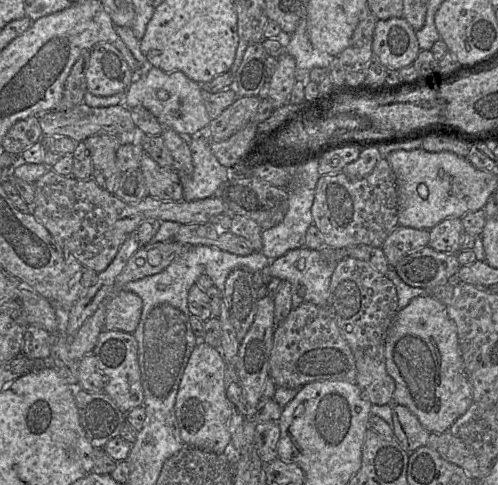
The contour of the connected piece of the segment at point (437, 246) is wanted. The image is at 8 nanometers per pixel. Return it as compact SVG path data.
M447 218L429 230L428 246L438 252L458 254L465 229L459 218Z

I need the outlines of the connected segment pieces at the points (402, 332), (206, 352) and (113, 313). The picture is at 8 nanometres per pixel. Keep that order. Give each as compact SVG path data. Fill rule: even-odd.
M431 295L416 297L405 308L398 310L386 336L385 361L387 373L395 382L393 403L407 407L430 433L448 431L473 402L472 387L464 369L456 324L449 318L446 306Z
M199 342L193 349L179 384L175 416L180 436L186 446L198 447L216 454L231 450L230 418L232 410L225 386L226 361L218 348Z
M119 290L107 306L104 329L133 333L140 321L143 302L134 292Z

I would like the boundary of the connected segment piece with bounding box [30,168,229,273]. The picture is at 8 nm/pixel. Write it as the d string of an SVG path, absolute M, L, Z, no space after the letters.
M52 168L35 182L35 197L30 212L49 231L63 251L67 251L83 266L96 273L109 266L129 235L147 219L173 221L179 224L207 223L215 215L229 213L227 205L215 196L194 201L160 200L147 196L135 204L125 203L114 193L102 189L94 179L78 180L73 176L62 176Z

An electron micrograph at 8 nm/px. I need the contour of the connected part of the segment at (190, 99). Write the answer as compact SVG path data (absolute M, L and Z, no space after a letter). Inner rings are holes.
M148 67L137 76L124 94L124 102L129 109L142 106L148 109L164 128L170 128L184 137L200 135L212 121L202 98L202 86L188 78L183 72L164 72L156 67Z

